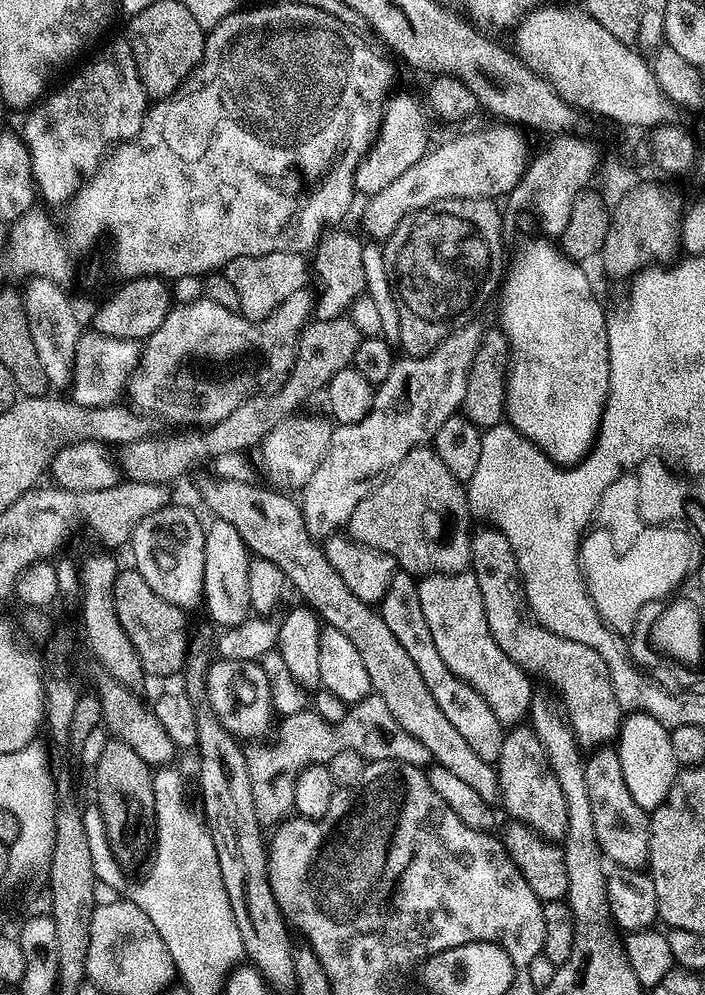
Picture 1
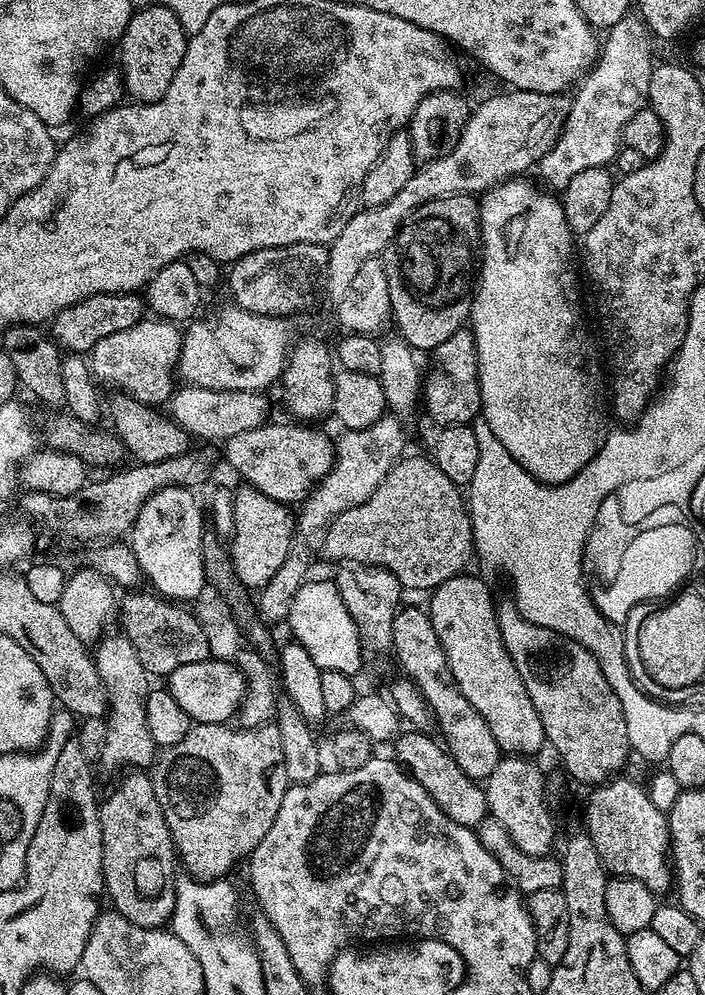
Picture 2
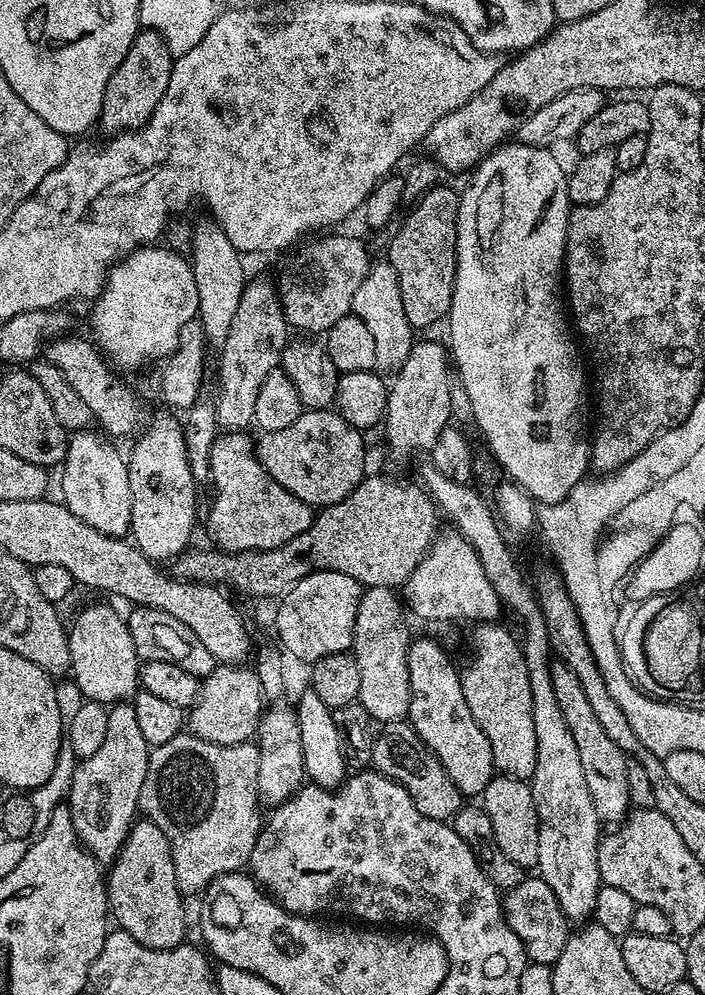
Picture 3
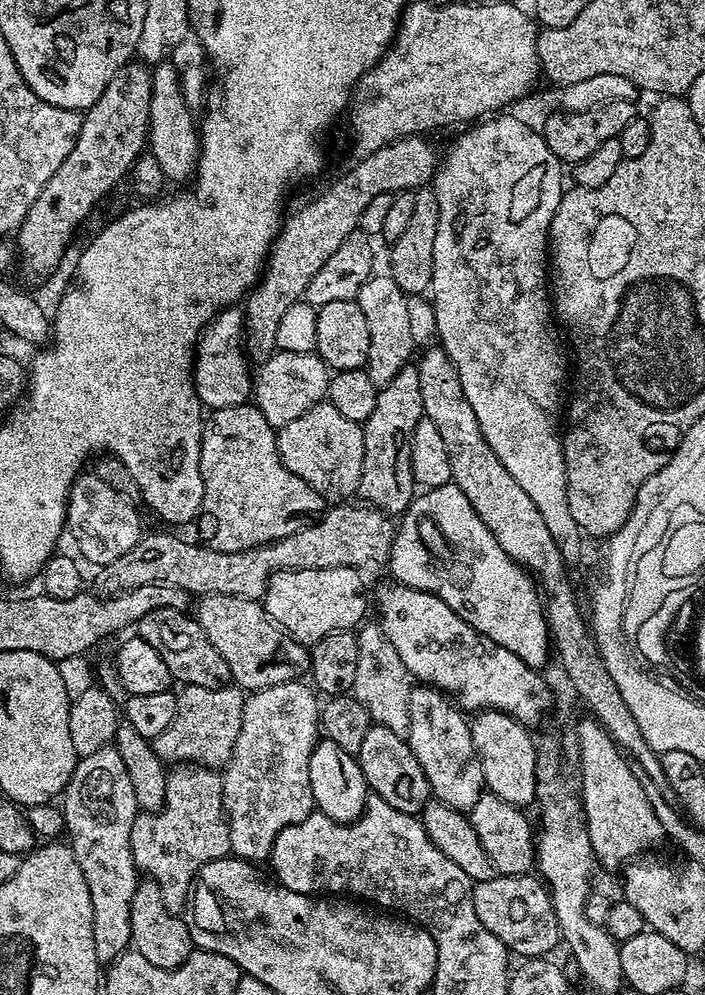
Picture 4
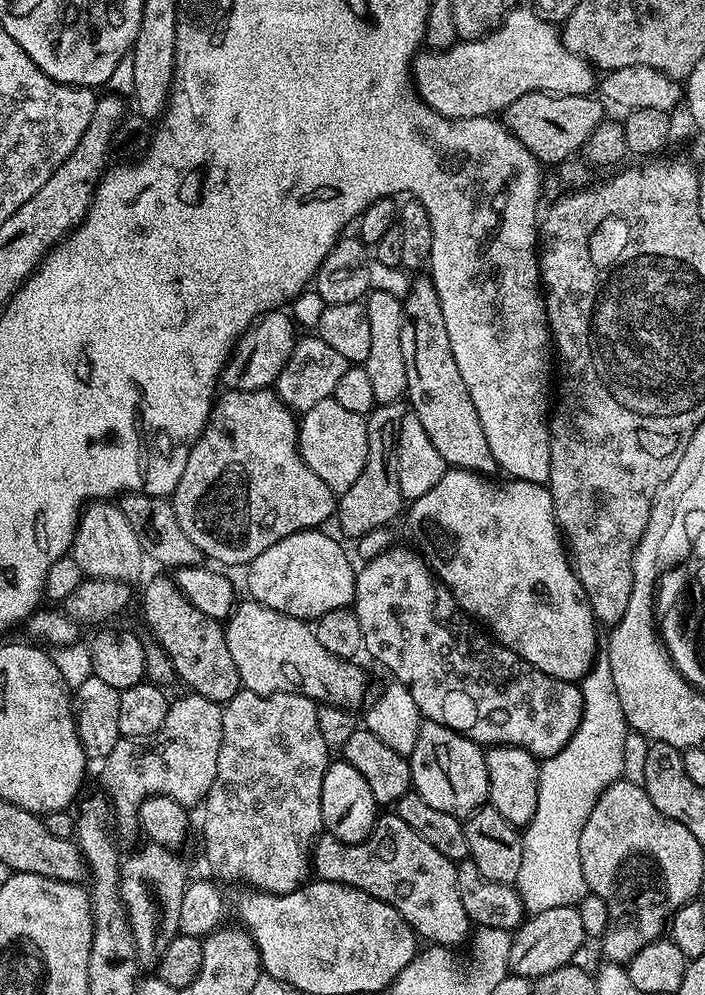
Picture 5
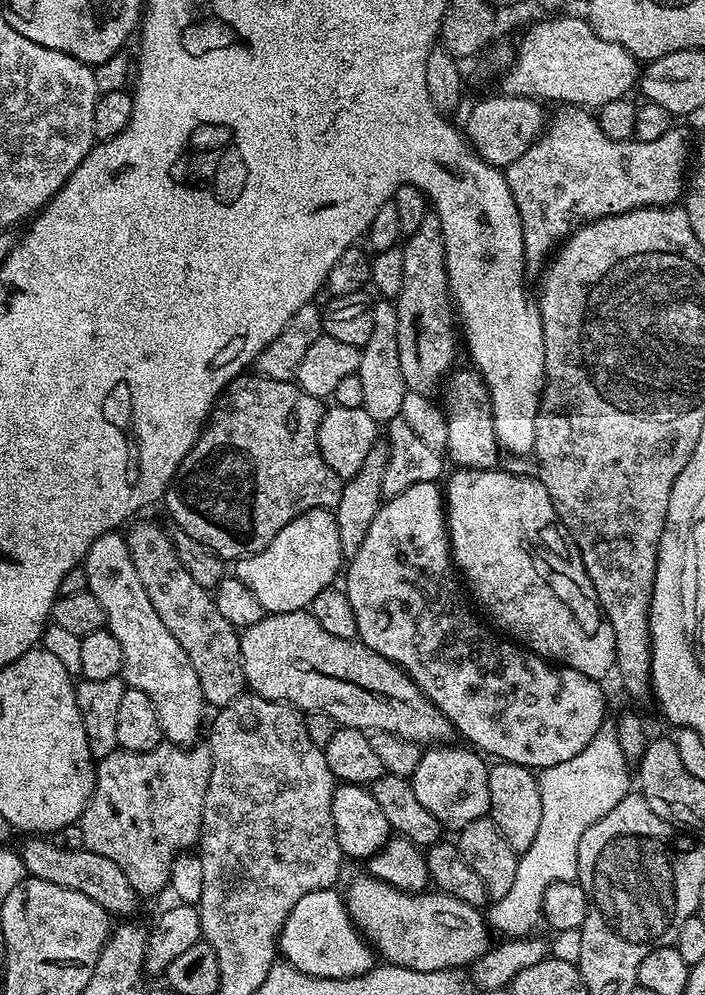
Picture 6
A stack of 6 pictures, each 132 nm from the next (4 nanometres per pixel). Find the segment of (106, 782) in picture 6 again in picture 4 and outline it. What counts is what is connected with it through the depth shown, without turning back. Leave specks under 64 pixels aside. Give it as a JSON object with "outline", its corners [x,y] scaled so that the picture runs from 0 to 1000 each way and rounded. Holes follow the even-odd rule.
{"outline":[[[260,688],[250,702],[247,726],[230,734],[221,743],[214,745],[216,752],[231,766],[271,766],[287,768],[291,772],[316,773],[323,763],[332,758],[332,746],[338,746],[338,734],[343,734],[343,714],[349,699],[339,690],[294,691],[292,689]]]}

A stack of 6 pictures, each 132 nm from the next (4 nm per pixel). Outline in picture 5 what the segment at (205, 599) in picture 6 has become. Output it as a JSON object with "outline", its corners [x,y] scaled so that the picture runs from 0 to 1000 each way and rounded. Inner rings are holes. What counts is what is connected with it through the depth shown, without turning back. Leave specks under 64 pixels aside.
{"outline":[[[221,579],[204,591],[204,623],[216,634],[220,646],[241,661],[245,676],[262,687],[262,692],[287,697],[313,710],[322,708],[326,702],[332,702],[343,693],[338,669],[332,669],[332,661],[326,661],[326,649],[321,649],[318,640],[318,627],[304,621],[292,621],[287,613],[281,613],[252,593],[248,582],[233,579]]]}

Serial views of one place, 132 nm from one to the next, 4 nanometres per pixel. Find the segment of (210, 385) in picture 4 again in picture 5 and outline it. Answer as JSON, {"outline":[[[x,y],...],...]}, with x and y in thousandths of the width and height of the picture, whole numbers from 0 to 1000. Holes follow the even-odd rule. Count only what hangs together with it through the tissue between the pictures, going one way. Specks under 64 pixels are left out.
{"outline":[[[403,312],[374,315],[357,329],[346,333],[335,344],[328,358],[318,365],[315,386],[332,394],[359,394],[367,390],[384,391],[400,376],[423,341],[423,327]]]}

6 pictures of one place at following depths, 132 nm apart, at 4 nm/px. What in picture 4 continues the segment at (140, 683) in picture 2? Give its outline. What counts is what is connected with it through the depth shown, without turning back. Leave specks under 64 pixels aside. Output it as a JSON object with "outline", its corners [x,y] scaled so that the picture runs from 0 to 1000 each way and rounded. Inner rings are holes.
{"outline":[[[155,750],[133,754],[133,758],[109,763],[105,778],[88,797],[88,811],[95,847],[111,870],[116,870],[122,890],[128,890],[128,911],[133,911],[133,955],[143,970],[152,971],[174,957],[183,956],[187,947],[184,911],[190,907],[196,887],[196,873],[190,858],[184,854],[184,834],[190,830],[190,822],[196,819],[196,811],[184,778],[180,777],[179,767],[166,752]]]}

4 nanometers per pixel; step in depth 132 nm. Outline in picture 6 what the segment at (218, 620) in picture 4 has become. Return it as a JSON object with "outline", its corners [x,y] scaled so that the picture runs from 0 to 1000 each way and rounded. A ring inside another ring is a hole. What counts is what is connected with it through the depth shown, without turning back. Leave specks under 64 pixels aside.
{"outline":[[[441,614],[387,615],[377,617],[360,629],[340,635],[343,669],[350,690],[362,698],[380,704],[394,704],[424,712],[433,717],[468,718],[478,729],[508,732],[523,737],[552,736],[572,744],[597,750],[623,750],[640,745],[644,740],[641,727],[610,706],[610,702],[591,689],[590,684],[576,678],[556,663],[542,661],[511,642],[474,641],[474,637],[457,633]]]}

